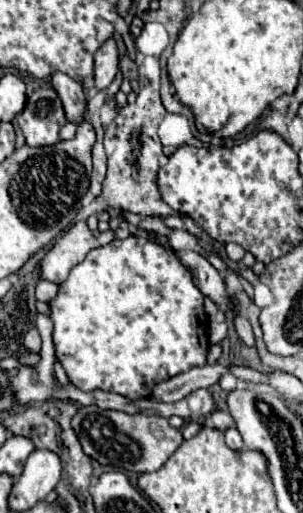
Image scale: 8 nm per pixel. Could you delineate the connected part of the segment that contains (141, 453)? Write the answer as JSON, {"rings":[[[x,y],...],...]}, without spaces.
{"rings":[[[83,406],[71,420],[71,426],[81,442],[87,456],[103,466],[115,466],[133,472],[155,472],[183,442],[181,430],[171,428],[167,418],[145,416],[145,414],[125,414],[117,410],[101,410],[97,406]]]}

